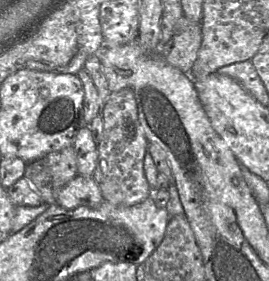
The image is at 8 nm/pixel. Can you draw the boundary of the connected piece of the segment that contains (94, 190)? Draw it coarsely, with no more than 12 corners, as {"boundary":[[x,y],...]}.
{"boundary":[[77,175],[57,194],[66,210],[104,202],[92,176]]}

